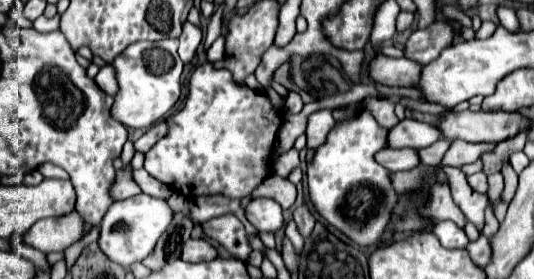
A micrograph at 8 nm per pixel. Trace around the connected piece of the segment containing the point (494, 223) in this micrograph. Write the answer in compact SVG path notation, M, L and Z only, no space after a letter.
M489 203L485 210L485 224L481 234L491 237L498 231L499 226L500 226L500 223L495 218L492 211L491 204Z

